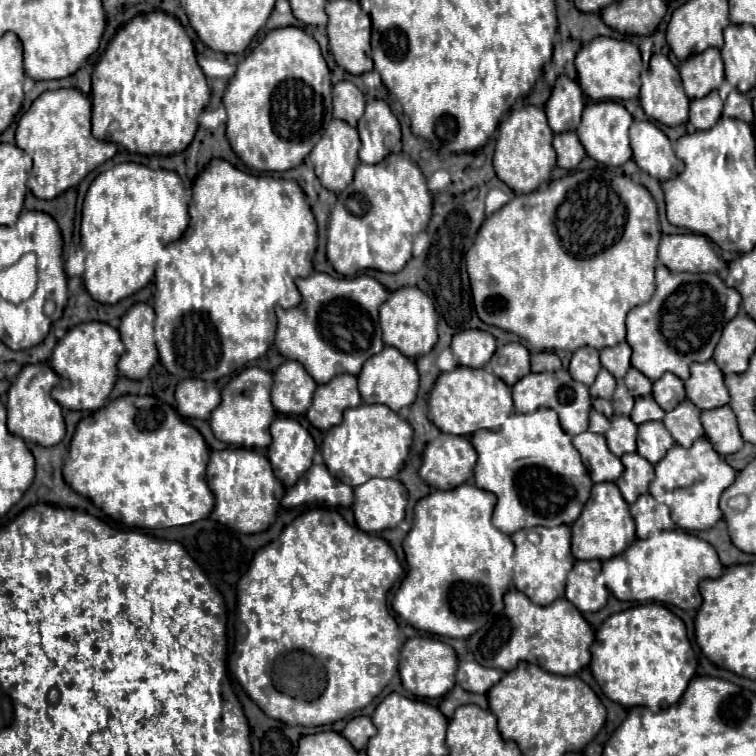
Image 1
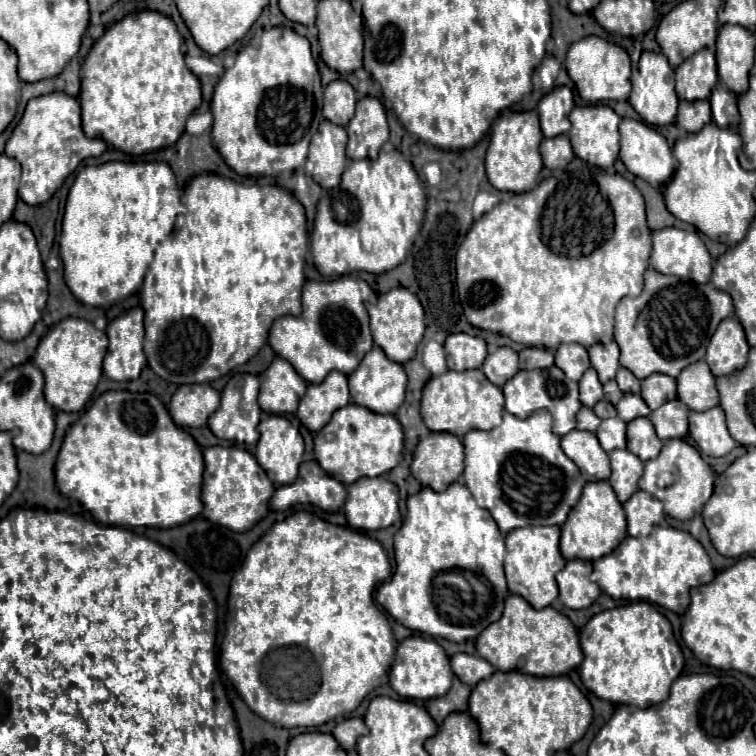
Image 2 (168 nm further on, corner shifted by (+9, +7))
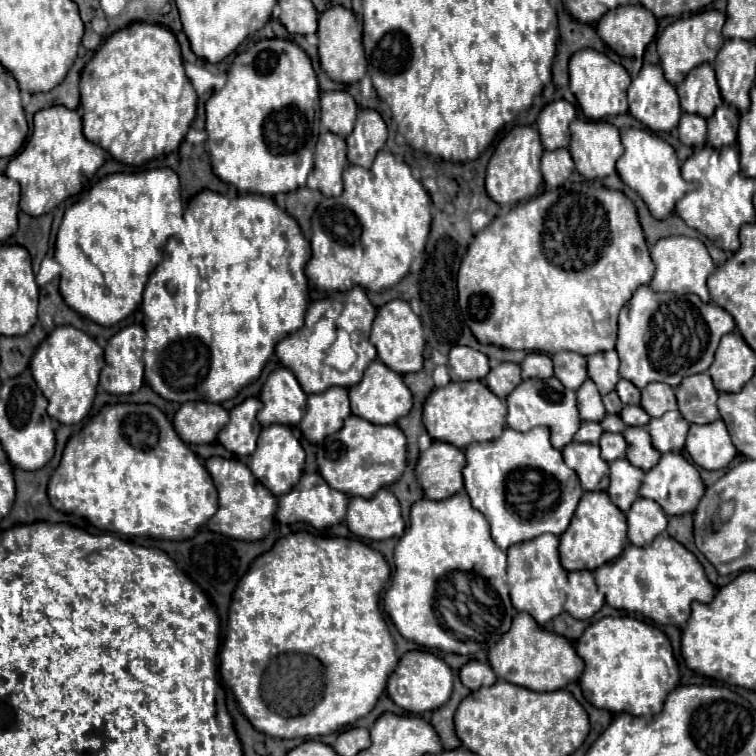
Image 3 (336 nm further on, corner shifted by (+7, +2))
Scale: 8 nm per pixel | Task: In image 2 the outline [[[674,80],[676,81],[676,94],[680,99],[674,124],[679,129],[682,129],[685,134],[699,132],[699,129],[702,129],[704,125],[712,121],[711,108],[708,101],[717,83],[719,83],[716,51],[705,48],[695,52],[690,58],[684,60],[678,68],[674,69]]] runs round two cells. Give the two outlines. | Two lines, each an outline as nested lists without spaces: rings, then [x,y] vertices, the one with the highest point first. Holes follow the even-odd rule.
[[[705,48],[695,52],[674,69],[674,80],[680,101],[709,101],[719,83],[716,51]]]
[[[680,101],[674,124],[684,133],[699,132],[704,125],[711,123],[712,115],[708,101]]]

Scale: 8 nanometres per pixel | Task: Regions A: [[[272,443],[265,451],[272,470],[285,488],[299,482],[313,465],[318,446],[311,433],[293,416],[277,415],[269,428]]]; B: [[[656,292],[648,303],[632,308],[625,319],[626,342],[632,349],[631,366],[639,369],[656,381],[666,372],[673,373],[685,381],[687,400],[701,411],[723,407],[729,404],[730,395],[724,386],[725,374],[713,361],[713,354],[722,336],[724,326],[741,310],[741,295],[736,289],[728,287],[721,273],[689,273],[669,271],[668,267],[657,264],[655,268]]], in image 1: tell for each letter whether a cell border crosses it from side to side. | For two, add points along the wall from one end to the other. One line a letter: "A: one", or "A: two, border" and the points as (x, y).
A: one
B: two, border (712, 358), (702, 362), (693, 362), (689, 366), (690, 374), (685, 381)

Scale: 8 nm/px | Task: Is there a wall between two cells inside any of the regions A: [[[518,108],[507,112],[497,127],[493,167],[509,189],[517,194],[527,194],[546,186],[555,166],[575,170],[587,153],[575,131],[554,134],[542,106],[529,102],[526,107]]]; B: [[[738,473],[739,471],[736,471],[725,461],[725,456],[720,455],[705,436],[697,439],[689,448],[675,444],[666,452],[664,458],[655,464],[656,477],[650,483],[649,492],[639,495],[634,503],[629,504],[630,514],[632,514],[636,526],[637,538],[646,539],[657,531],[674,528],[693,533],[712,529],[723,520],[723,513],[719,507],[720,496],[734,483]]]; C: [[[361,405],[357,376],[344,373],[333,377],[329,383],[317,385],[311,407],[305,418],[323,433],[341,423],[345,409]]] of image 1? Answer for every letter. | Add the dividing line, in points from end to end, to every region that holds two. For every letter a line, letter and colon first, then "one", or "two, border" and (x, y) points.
A: two, border (554, 134), (552, 145), (555, 150), (557, 165)
B: two, border (649, 491), (667, 508), (671, 521), (677, 527)
C: one

